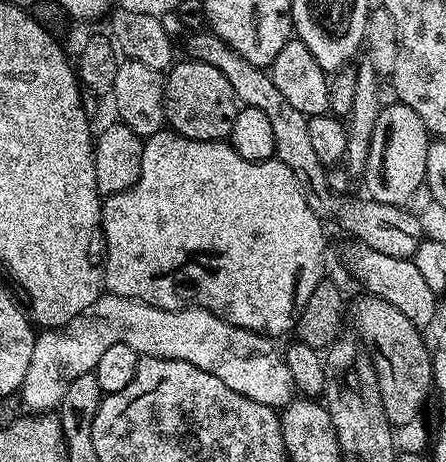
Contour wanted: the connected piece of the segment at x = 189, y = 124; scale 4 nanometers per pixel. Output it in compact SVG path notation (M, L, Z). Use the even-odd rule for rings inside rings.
M181 59L165 77L165 119L168 128L187 139L219 141L228 138L239 102L231 83L207 63ZM181 61L181 62L180 62Z

